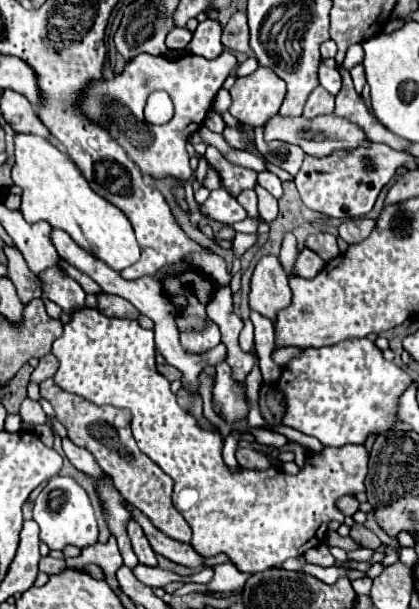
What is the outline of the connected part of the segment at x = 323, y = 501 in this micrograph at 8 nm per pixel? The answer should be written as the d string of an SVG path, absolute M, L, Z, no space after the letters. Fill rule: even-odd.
M80 308L72 314L72 320L64 324L64 334L54 342L52 352L60 362L54 380L62 390L78 394L98 406L108 404L116 408L128 408L132 412L132 432L138 448L172 478L173 504L192 528L192 548L204 558L226 554L230 562L244 574L254 574L266 568L280 566L284 560L320 546L326 538L326 528L330 520L344 522L344 514L336 508L336 500L340 496L354 496L356 492L366 490L364 478L368 472L368 454L364 446L324 448L320 456L310 454L306 458L306 466L296 476L288 476L278 468L238 468L236 474L232 474L222 460L222 436L198 428L194 416L184 412L176 404L170 382L156 372L154 332L144 330L136 320L108 318L96 308Z

